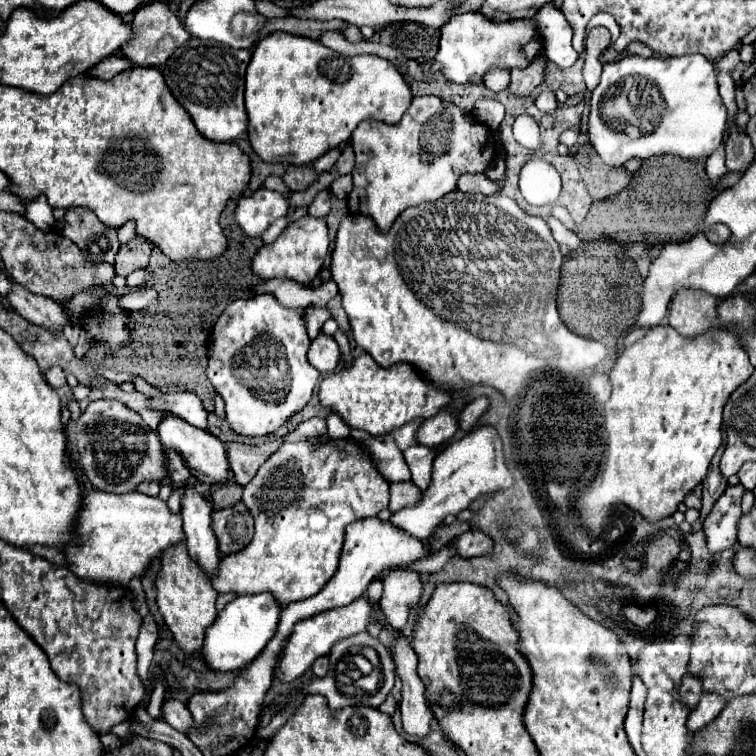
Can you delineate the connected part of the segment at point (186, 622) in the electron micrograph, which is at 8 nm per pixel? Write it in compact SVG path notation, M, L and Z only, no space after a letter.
M184 542L164 552L162 568L156 578L156 590L158 590L158 608L160 608L160 614L164 616L166 626L170 628L176 644L186 654L186 658L192 658L202 650L204 632L218 616L218 610L216 610L218 592L212 588L210 580L206 580L198 564L188 556Z

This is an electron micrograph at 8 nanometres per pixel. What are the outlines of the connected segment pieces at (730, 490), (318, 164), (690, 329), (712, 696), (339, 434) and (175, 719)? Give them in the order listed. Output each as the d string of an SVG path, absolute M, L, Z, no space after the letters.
M728 486L724 496L716 500L714 508L710 514L704 518L704 534L708 542L708 550L712 554L734 548L736 546L736 532L738 532L738 522L742 516L740 510L740 498L744 494L744 486Z
M330 150L328 154L324 154L324 156L320 156L318 160L314 160L314 162L312 162L312 166L316 168L316 174L328 172L328 168L332 168L332 166L336 164L338 156L340 156L340 152L338 152L338 150Z
M682 288L670 302L668 322L682 336L698 336L716 324L712 320L716 320L714 312L718 302L720 300L708 296L706 292L694 288Z
M704 692L698 706L694 708L694 712L688 718L688 728L690 730L700 730L702 726L708 726L708 722L712 722L724 706L726 706L726 700L720 694Z
M330 412L326 416L326 428L328 428L328 436L332 440L348 438L350 436L350 428L344 424L344 420L340 420L340 416L336 416L336 412Z
M170 698L170 700L164 702L162 710L164 710L164 718L170 726L188 734L188 728L192 728L192 714L188 712L188 706L184 702L180 702L176 698Z

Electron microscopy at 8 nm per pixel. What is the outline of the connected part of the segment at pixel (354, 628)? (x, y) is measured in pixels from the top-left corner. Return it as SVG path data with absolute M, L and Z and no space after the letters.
M366 594L354 602L350 602L348 606L342 606L342 608L334 608L334 610L326 610L326 612L320 612L316 614L314 618L306 618L306 620L300 620L294 630L292 630L292 636L288 640L288 646L284 650L284 656L282 656L282 662L280 662L280 678L284 682L290 682L294 678L298 678L300 674L304 674L316 658L320 656L328 656L332 646L338 644L340 640L344 638L350 638L354 634L360 634L360 632L368 632L368 624L370 622L378 622L382 628L390 628L388 626L388 620L380 608L380 602L372 602Z

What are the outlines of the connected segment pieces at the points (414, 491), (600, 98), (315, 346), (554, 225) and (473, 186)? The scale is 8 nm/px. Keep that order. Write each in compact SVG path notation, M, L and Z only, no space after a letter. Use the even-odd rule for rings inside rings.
M402 482L402 484L392 484L390 488L390 512L398 512L400 508L406 508L408 504L416 504L420 500L420 488L414 486L412 482Z
M626 54L626 56L620 58L620 60L608 62L608 64L604 64L600 84L598 84L596 90L592 92L592 96L590 96L590 106L588 106L588 136L590 136L590 144L596 148L598 156L600 156L608 166L622 166L622 164L624 164L626 160L630 160L630 158L650 158L650 156L658 156L658 154L676 154L676 156L686 158L686 160L708 158L708 156L712 156L712 154L722 146L724 136L726 136L726 122L728 122L728 114L726 114L726 106L724 106L724 102L722 102L722 98L720 98L720 94L718 94L716 68L714 68L714 64L712 64L708 58L704 58L704 56L700 56L700 54L688 54L688 56L680 56L680 58L644 58L644 56L640 56L640 54ZM630 76L640 78L640 82L642 82L642 80L650 82L648 86L652 88L652 94L646 96L646 94L644 94L644 86L642 86L642 90L638 88L638 94L640 94L640 96L636 96L636 102L634 102L634 106L630 108L630 112L614 112L614 104L610 104L610 98L614 98L612 88L618 86L618 84L624 84L626 78L630 78Z
M320 332L318 338L312 340L312 346L308 350L308 360L320 372L334 372L340 362L340 350L338 350L336 340Z
M550 218L548 226L552 228L558 244L566 244L566 246L570 246L570 250L578 250L580 248L580 238L574 232L570 232L562 222L558 222L556 218Z
M464 174L458 180L458 190L470 192L470 194L498 194L502 190L502 184L496 184L496 180L488 180L486 174Z

